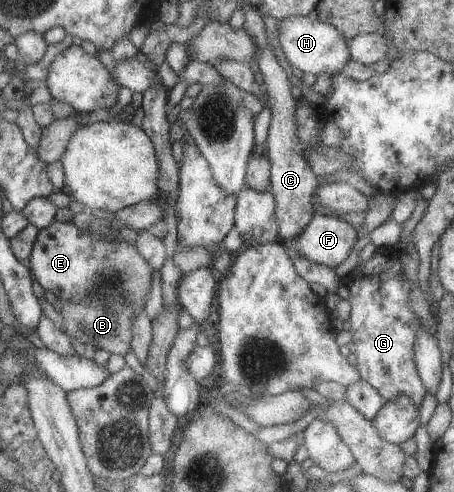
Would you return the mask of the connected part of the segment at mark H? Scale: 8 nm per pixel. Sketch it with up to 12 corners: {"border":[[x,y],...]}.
{"border":[[308,16],[277,20],[287,65],[315,76],[350,59],[338,29]]}

